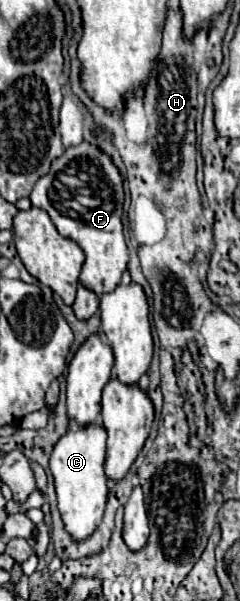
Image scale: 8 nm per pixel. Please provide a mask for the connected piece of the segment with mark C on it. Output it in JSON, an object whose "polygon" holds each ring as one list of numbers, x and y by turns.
{"polygon":[[89,423,77,431,67,431,51,453,51,473,55,477,55,491,65,529,73,539,87,539,101,523,107,503,107,475,103,471,107,431,103,425]]}

